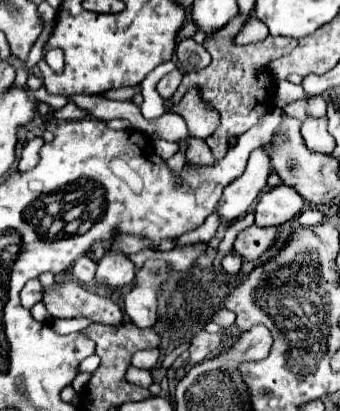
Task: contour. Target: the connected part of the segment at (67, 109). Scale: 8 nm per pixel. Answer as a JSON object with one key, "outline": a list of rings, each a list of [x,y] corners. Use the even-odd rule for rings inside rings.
{"outline":[[[68,102],[64,108],[60,108],[60,110],[54,112],[54,118],[58,118],[58,120],[82,120],[86,116],[88,116],[88,112],[82,110],[82,108],[78,108],[72,102]]]}

